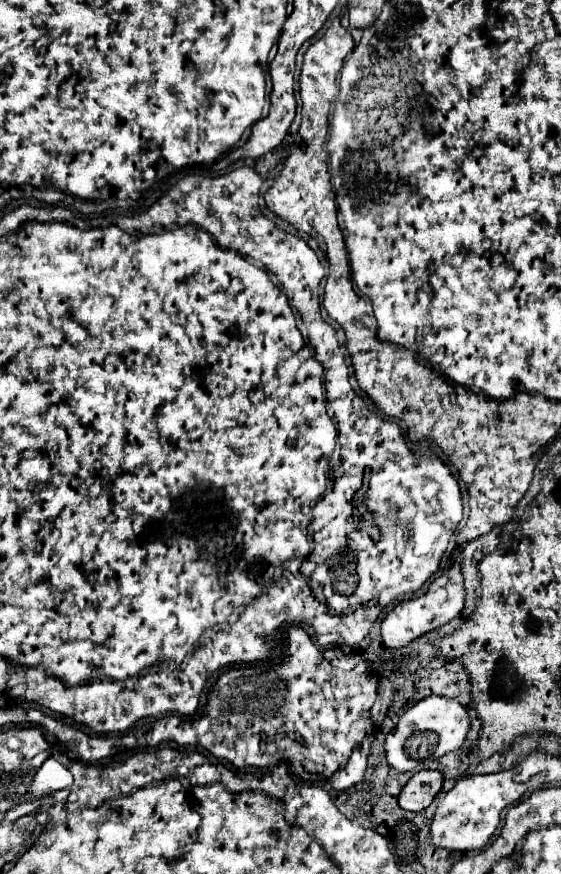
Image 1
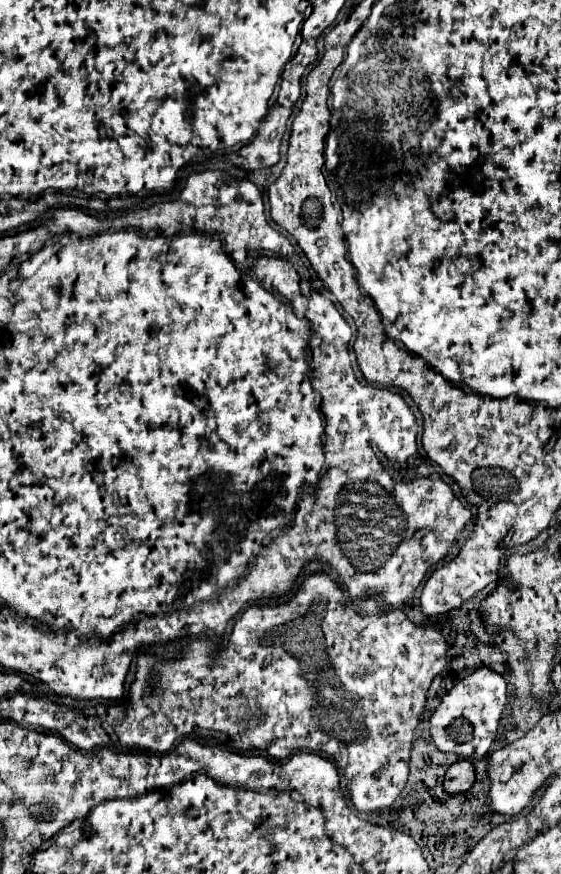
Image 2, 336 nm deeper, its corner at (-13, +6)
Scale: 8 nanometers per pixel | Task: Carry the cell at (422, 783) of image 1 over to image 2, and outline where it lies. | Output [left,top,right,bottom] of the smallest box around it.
[443,761,475,795]

